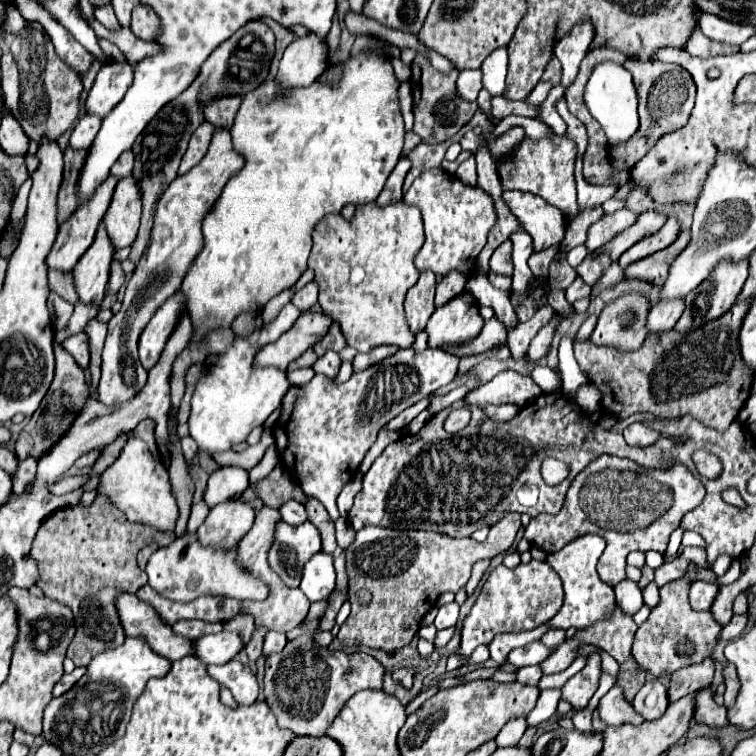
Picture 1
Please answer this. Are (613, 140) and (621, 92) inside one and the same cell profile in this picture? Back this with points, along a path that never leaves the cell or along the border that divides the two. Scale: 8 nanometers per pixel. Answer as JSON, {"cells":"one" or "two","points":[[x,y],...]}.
{"cells":"one","points":[[620,116]]}

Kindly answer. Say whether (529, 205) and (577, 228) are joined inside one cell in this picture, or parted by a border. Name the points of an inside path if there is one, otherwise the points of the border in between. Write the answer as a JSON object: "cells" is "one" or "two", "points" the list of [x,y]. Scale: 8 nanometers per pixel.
{"cells":"two","points":[[559,246],[561,244],[561,241],[565,237],[565,231],[568,220]]}

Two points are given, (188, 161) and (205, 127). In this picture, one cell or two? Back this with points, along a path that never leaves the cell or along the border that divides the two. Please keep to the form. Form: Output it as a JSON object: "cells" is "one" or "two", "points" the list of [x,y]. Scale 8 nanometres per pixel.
{"cells":"one","points":[[200,145]]}

